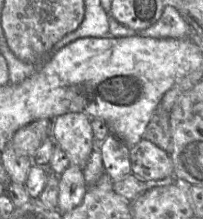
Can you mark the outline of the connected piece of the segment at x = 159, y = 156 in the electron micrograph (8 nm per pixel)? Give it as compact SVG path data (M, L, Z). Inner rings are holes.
M144 138L130 147L130 161L131 173L144 181L174 177L169 154Z

